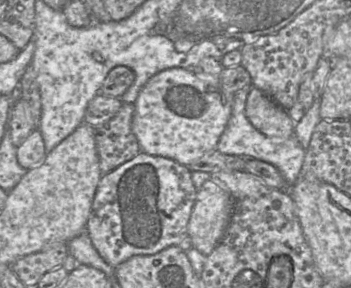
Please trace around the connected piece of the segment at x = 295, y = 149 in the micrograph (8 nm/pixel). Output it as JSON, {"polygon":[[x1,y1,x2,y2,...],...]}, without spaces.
{"polygon":[[247,86,234,94,232,113,219,139,217,149,223,154,254,158,272,164,279,170,287,185,292,187,299,178,306,149,302,147,295,135,285,140,271,139,258,131,250,123,245,114,245,107,252,87]]}

